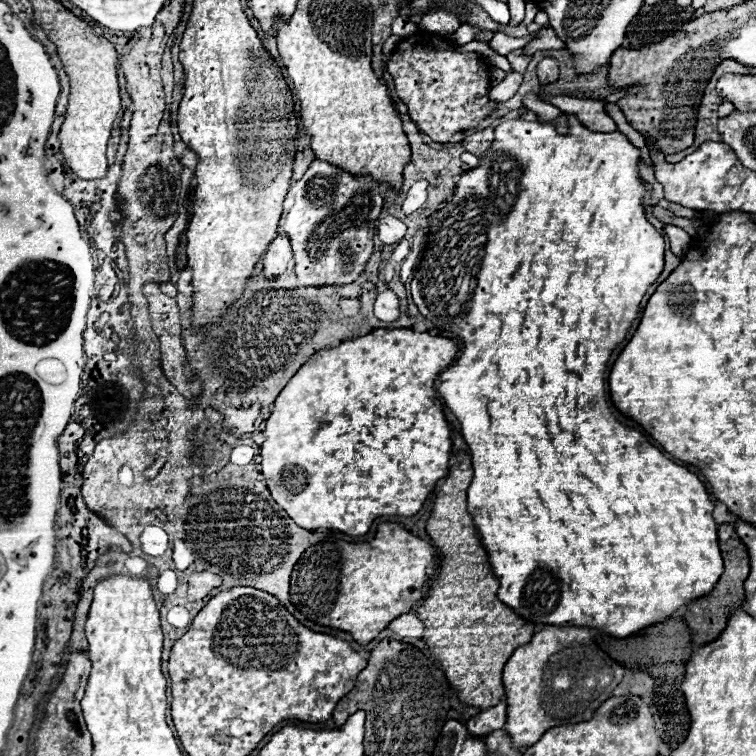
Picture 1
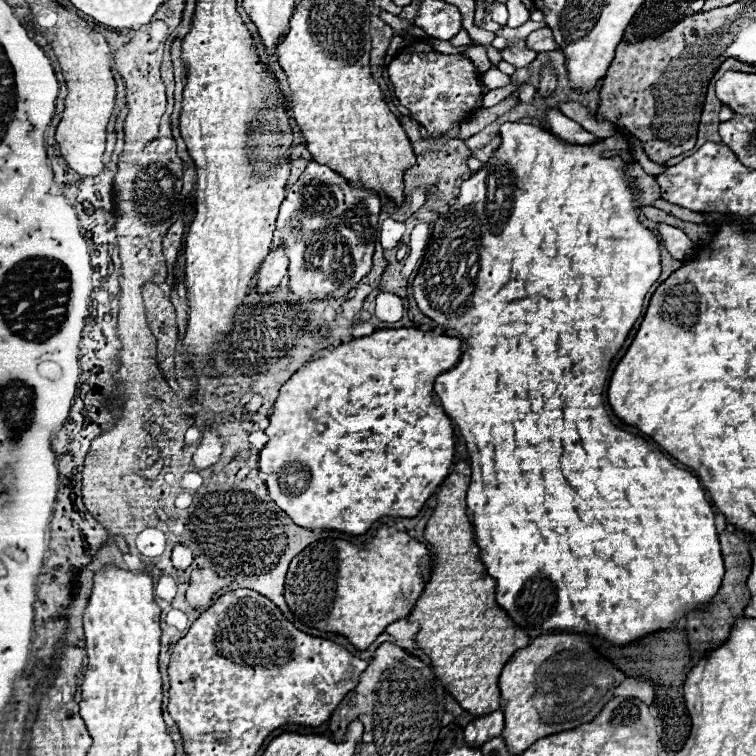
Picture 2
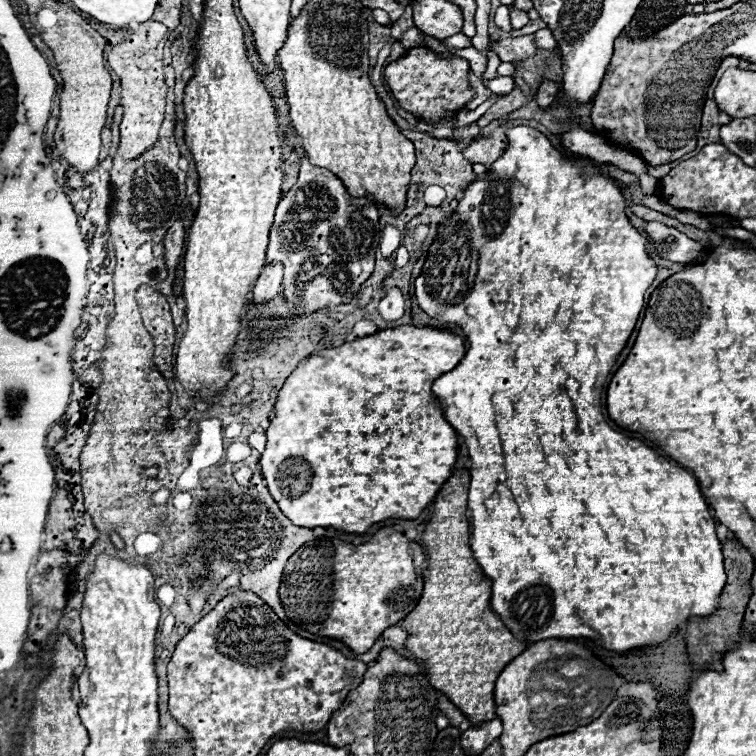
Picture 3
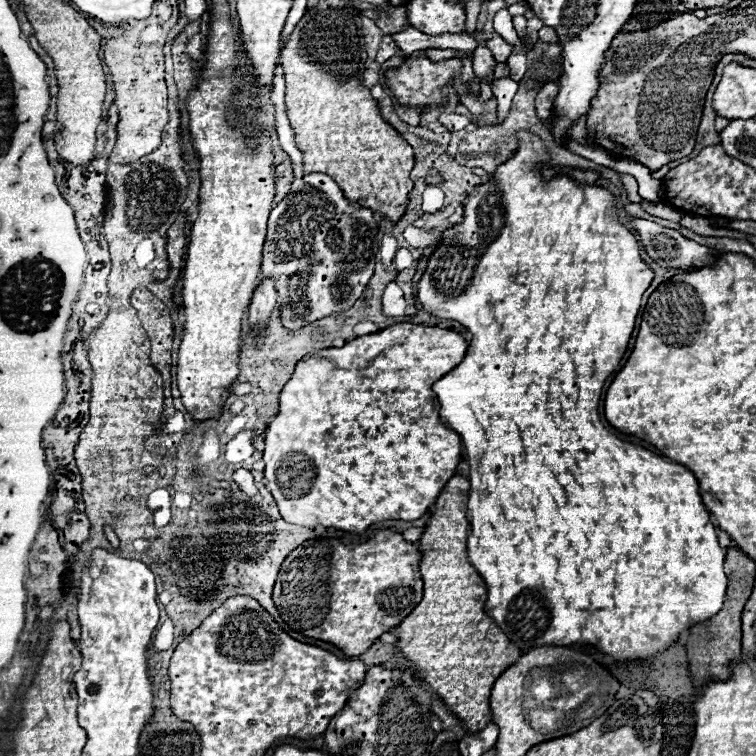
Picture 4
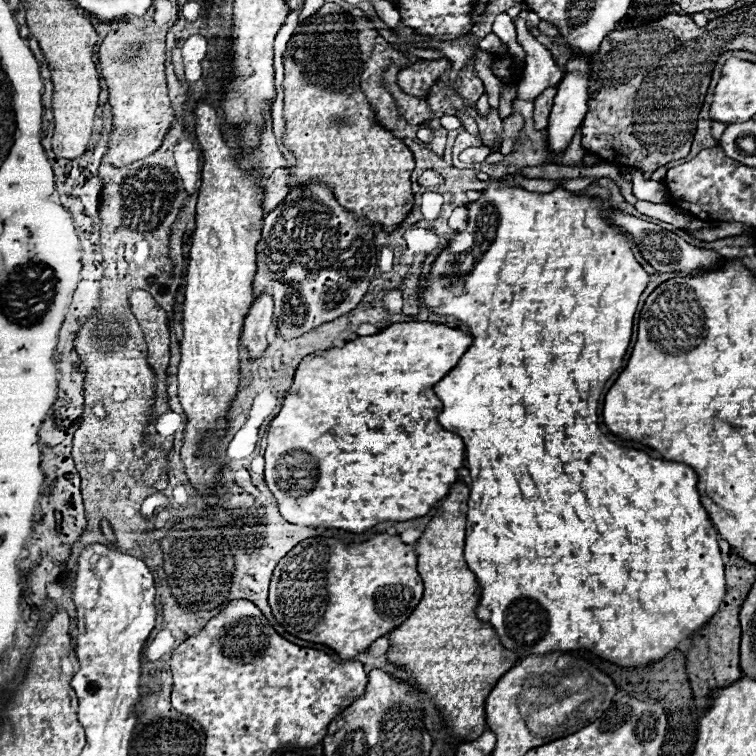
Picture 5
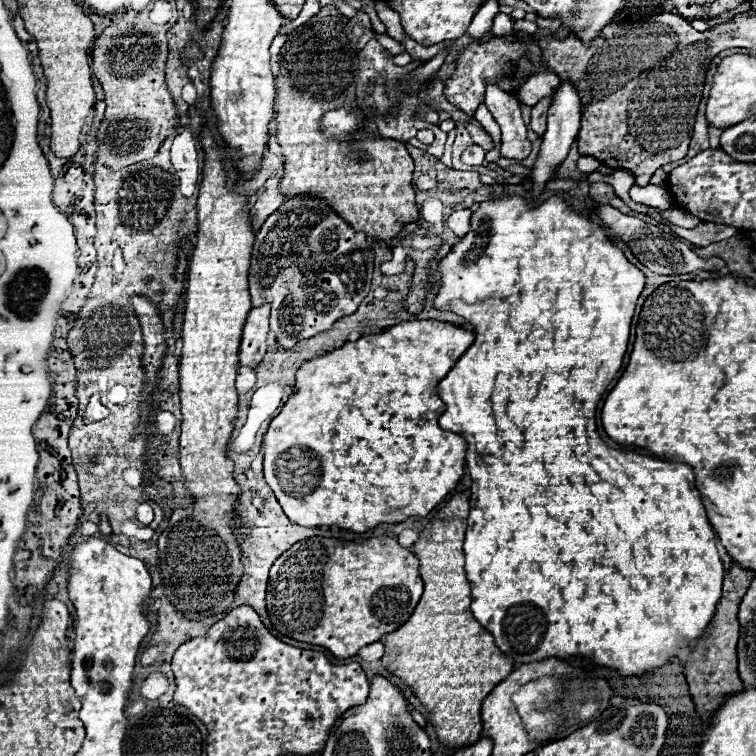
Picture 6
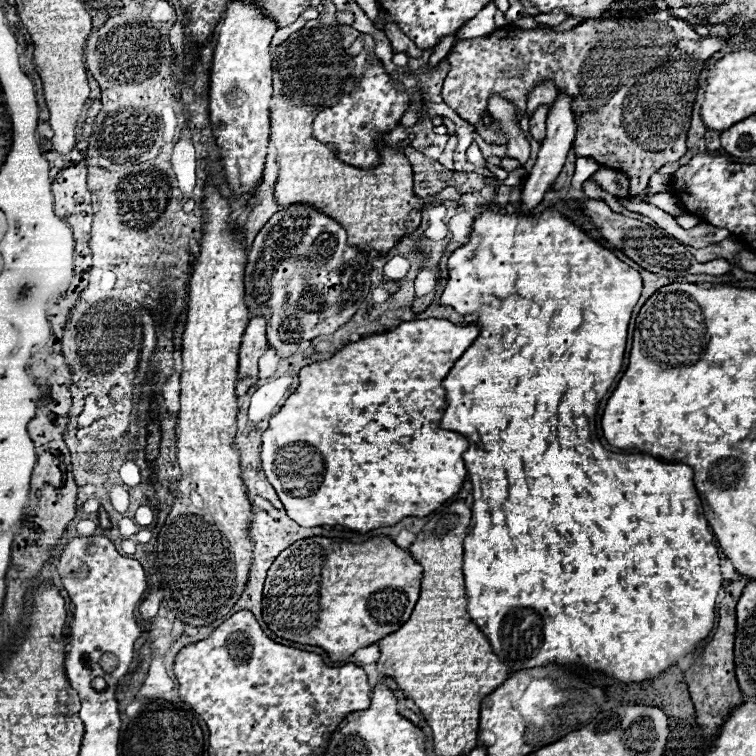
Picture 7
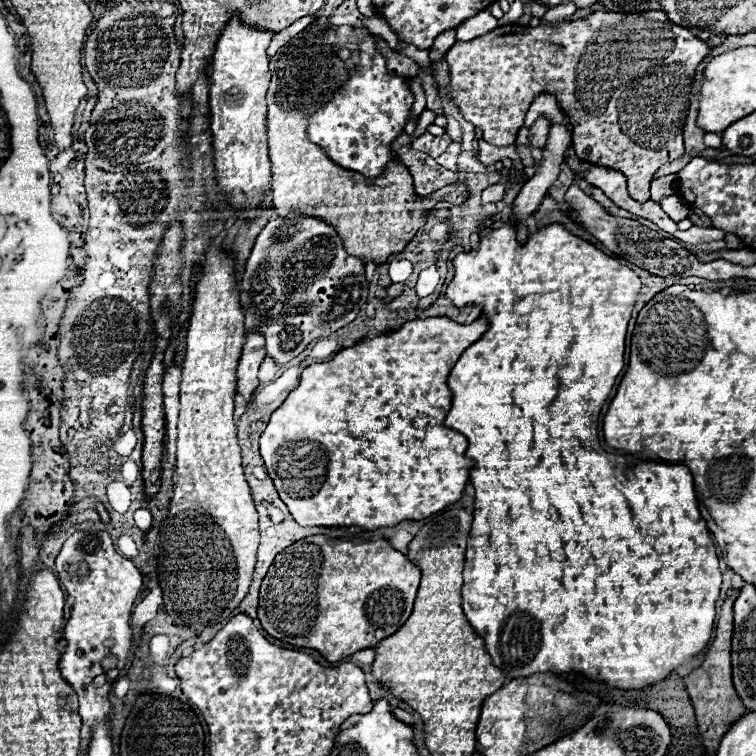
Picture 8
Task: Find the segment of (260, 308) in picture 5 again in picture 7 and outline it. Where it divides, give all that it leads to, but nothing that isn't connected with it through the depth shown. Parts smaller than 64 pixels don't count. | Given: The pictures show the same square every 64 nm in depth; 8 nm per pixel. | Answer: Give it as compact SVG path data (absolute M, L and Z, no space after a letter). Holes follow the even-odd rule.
M252 316L246 332L242 336L242 346L240 346L240 368L238 376L252 376L256 382L258 376L258 358L268 350L268 338L266 338L266 320L264 316Z

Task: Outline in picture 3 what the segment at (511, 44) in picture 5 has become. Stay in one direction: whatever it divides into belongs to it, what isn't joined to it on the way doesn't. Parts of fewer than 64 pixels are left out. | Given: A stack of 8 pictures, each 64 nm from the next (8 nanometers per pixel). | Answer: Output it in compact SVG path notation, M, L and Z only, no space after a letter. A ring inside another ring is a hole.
M500 6L500 8L496 8L496 12L494 12L494 22L496 22L496 26L502 28L502 30L512 30L512 28L510 28L508 6Z

